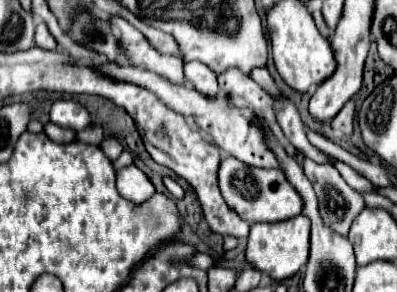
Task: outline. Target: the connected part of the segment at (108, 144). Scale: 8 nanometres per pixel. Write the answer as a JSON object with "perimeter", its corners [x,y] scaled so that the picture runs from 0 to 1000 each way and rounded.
{"perimeter":[[[267,473],[257,493],[252,493],[252,507],[257,507],[257,521],[287,555],[302,527],[307,527],[307,493],[292,479],[292,473]]]}

